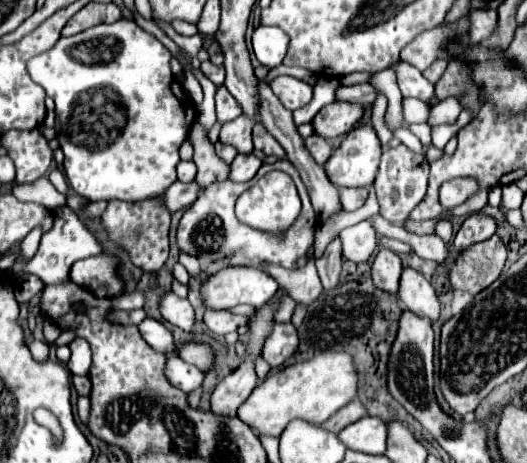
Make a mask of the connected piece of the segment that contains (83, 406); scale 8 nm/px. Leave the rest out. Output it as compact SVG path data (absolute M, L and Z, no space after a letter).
M79 396L79 400L77 400L77 412L79 412L81 422L87 426L89 424L89 414L91 414L91 404L89 404L87 396Z

